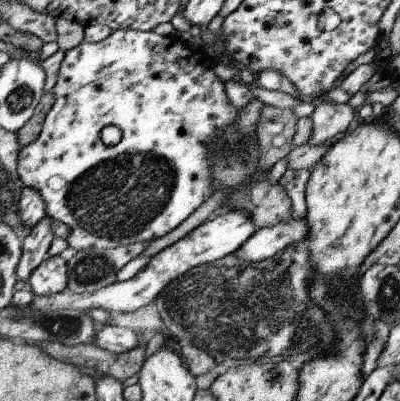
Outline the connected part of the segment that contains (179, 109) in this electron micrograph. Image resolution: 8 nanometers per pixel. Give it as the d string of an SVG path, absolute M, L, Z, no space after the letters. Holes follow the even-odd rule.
M118 29L112 31L105 39L97 43L80 41L74 48L65 51L60 66L57 70L57 77L51 93L54 102L46 113L45 121L42 123L42 130L38 133L37 139L20 148L17 154L16 172L24 187L35 190L44 203L45 214L54 220L60 220L69 229L64 239L67 246L72 250L109 250L116 247L123 247L134 243L148 243L155 238L160 238L175 229L197 206L200 206L211 194L211 178L209 166L213 163L214 157L220 155L240 155L245 151L244 142L242 145L228 142L218 149L213 142L216 139L224 138L226 128L233 127L237 119L237 110L226 98L223 82L214 76L211 60L199 47L191 47L185 44L184 37L169 34L159 36L151 31L135 31L132 29ZM108 125L120 129L121 138L115 145L104 145L100 141L100 130Z

